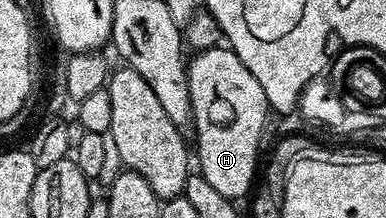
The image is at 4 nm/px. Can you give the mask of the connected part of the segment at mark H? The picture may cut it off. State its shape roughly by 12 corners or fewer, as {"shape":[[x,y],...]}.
{"shape":[[229,46],[188,63],[196,167],[249,196],[268,104]]}

